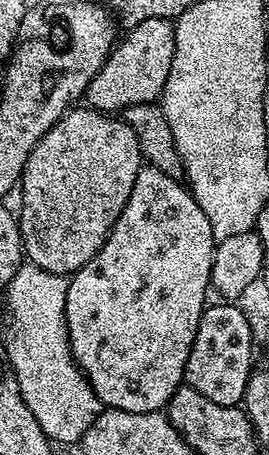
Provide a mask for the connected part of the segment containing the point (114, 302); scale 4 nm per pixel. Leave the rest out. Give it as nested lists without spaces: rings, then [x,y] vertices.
[[[150,164],[141,167],[138,179],[134,179],[134,191],[130,191],[130,199],[126,207],[122,207],[122,215],[118,223],[114,223],[111,235],[106,239],[106,243],[102,243],[102,247],[94,255],[94,259],[90,259],[90,263],[71,274],[66,291],[66,327],[70,351],[76,366],[82,370],[84,378],[90,383],[90,387],[104,407],[140,413],[161,412],[174,395],[174,391],[178,391],[180,386],[185,384],[186,359],[190,359],[190,347],[194,347],[194,335],[198,331],[198,323],[209,300],[207,297],[212,284],[212,256],[216,254],[216,242],[210,231],[210,219],[206,219],[202,207],[198,207],[189,190],[181,182],[170,179],[170,175],[162,175],[158,167]]]

